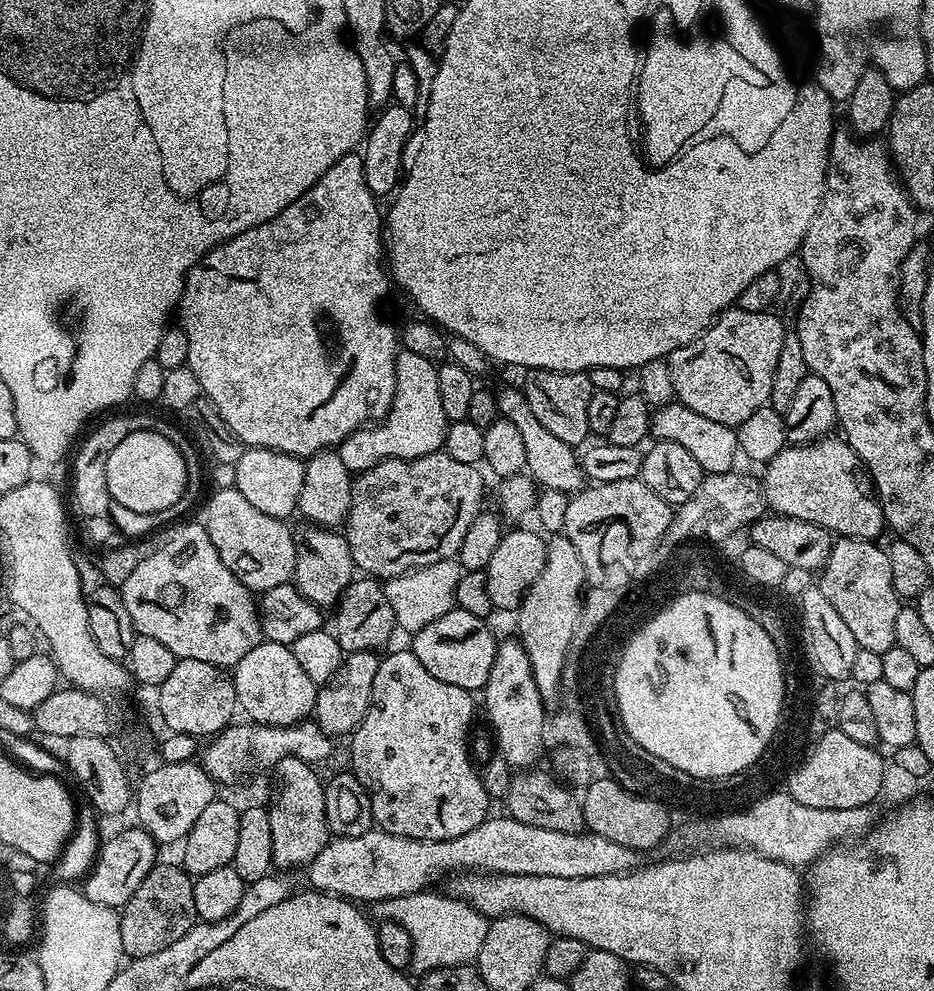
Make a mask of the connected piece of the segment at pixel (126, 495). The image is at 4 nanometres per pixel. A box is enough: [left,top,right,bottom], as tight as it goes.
[106,432,188,514]

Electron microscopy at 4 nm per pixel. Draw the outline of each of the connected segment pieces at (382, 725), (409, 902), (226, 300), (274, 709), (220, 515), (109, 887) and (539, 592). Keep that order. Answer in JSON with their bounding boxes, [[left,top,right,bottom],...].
[[350,650,490,840],[371,890,489,974],[178,151,398,458],[231,642,317,726],[202,486,297,594],[82,826,158,910],[516,534,586,702]]

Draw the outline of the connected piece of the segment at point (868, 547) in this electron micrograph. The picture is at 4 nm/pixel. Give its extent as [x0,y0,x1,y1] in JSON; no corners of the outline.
[818,536,902,654]

